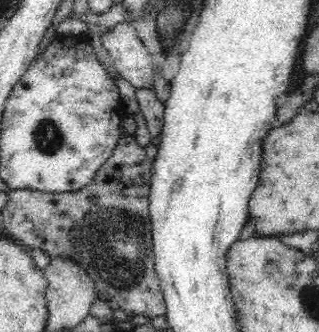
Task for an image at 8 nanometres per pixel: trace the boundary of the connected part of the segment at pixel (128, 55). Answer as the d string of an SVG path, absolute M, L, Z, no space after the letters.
M119 23L100 38L121 78L136 89L153 87L155 66L131 24Z

